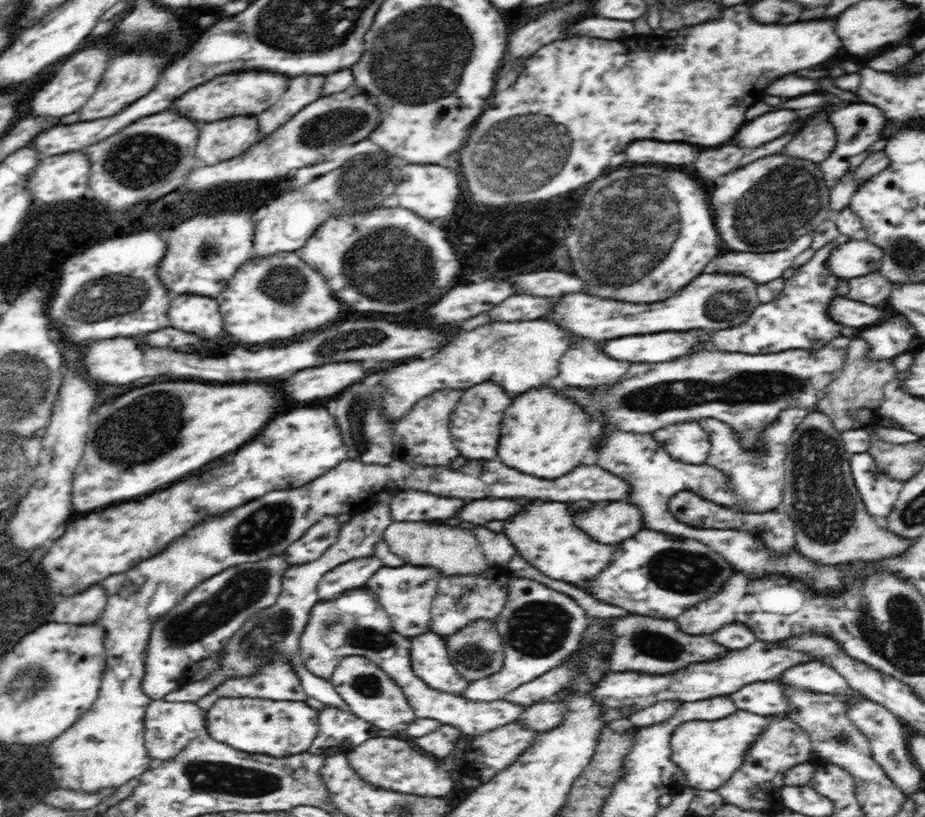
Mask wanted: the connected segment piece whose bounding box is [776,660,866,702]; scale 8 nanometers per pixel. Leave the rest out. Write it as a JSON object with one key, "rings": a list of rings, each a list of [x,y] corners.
{"rings":[[[808,661],[785,670],[778,679],[782,686],[793,686],[797,690],[809,690],[820,694],[834,694],[844,697],[849,702],[866,700],[863,694],[850,688],[843,676],[831,666],[819,661]]]}

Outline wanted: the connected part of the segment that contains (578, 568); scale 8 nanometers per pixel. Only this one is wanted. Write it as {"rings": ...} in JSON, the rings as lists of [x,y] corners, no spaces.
{"rings":[[[534,502],[513,517],[503,520],[503,533],[522,558],[536,570],[554,580],[564,580],[574,586],[591,581],[598,572],[606,570],[617,544],[602,544],[574,526],[568,504],[563,502]]]}

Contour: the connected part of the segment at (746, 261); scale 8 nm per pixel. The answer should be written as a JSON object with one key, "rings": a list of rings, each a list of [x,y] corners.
{"rings":[[[804,235],[796,239],[784,250],[776,252],[752,253],[752,252],[728,252],[716,256],[712,262],[708,262],[704,273],[737,274],[744,275],[755,283],[768,284],[776,278],[782,277],[784,270],[792,267],[794,260],[812,244],[812,235]]]}

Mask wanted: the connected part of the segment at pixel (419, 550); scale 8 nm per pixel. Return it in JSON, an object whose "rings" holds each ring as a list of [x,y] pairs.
{"rings":[[[392,520],[384,530],[383,540],[392,554],[404,560],[405,565],[430,567],[442,573],[444,577],[458,577],[467,575],[481,575],[490,568],[484,551],[468,529],[458,526],[443,525],[438,522],[396,522]]]}

